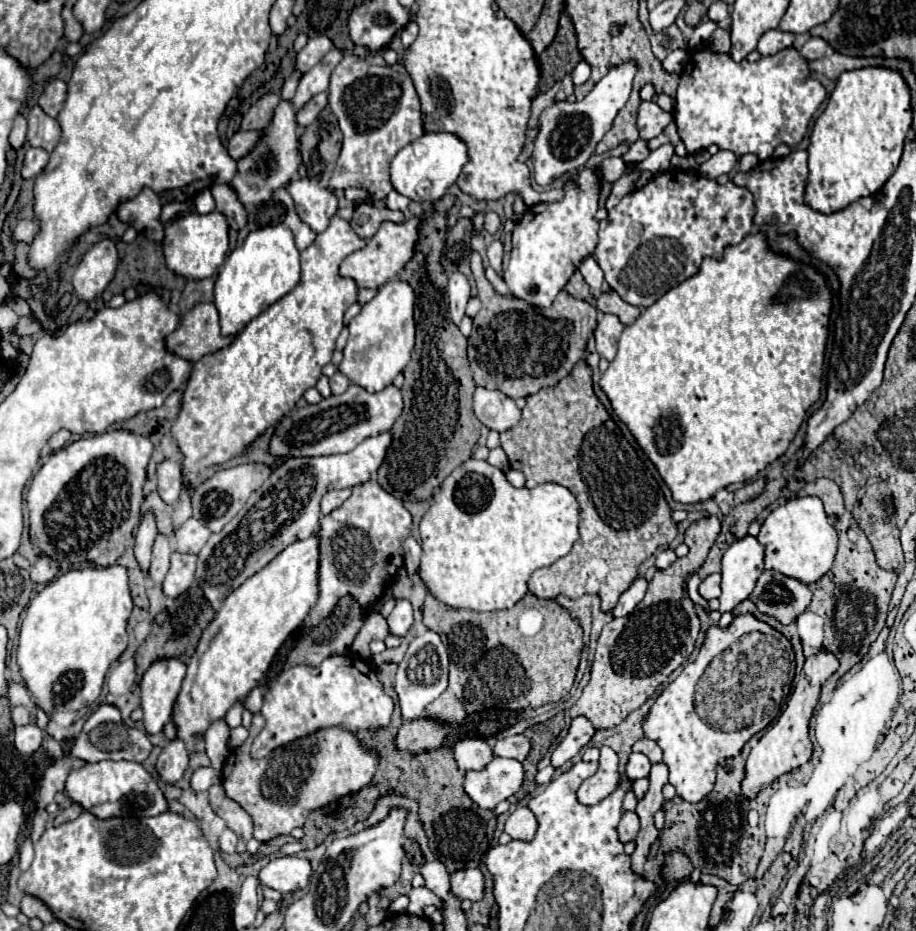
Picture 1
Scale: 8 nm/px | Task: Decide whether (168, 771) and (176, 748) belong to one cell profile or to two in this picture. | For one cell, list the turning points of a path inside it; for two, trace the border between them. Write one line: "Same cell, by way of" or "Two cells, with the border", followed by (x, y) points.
Same cell, by way of (170, 770)

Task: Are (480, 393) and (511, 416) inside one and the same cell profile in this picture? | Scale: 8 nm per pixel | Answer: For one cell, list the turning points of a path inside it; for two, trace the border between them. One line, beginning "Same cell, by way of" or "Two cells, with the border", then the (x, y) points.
Same cell, by way of (507, 414)

